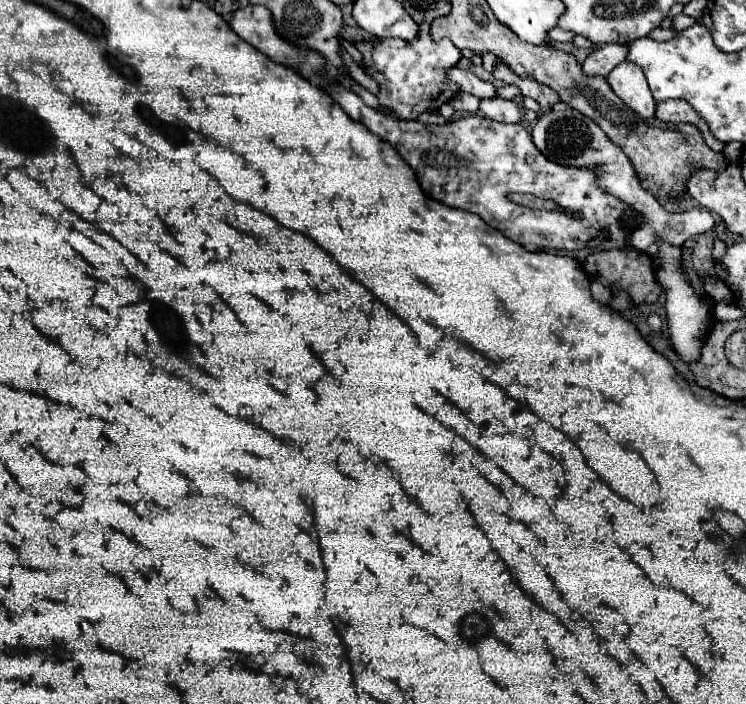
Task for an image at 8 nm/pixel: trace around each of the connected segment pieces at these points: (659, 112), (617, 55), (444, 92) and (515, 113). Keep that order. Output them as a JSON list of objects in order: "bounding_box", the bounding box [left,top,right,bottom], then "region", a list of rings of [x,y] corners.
[{"bounding_box":[655,99,725,151],"region":[[[669,99],[669,101],[661,101],[657,103],[657,109],[655,109],[655,115],[657,119],[661,121],[671,121],[671,123],[693,123],[695,127],[699,127],[699,131],[703,133],[703,139],[705,143],[715,149],[715,151],[723,151],[725,143],[717,141],[715,135],[711,133],[707,121],[683,99]]]},{"bounding_box":[581,43,627,77],"region":[[[607,43],[607,45],[599,45],[595,51],[591,51],[585,59],[585,63],[581,65],[583,67],[583,75],[589,75],[589,77],[607,77],[609,71],[621,63],[623,59],[627,57],[627,47],[619,45],[619,43]]]},{"bounding_box":[373,23,461,119],"region":[[[421,23],[417,35],[411,41],[405,39],[373,39],[373,79],[379,83],[379,105],[389,109],[397,119],[417,119],[425,111],[439,111],[455,93],[459,85],[449,81],[447,71],[453,69],[461,51],[451,43],[451,39],[433,41],[429,35],[431,25]]]},{"bounding_box":[479,99,521,123],"region":[[[481,99],[479,111],[493,121],[501,121],[501,123],[519,123],[521,119],[521,109],[517,107],[515,101],[507,101],[507,99]]]}]

